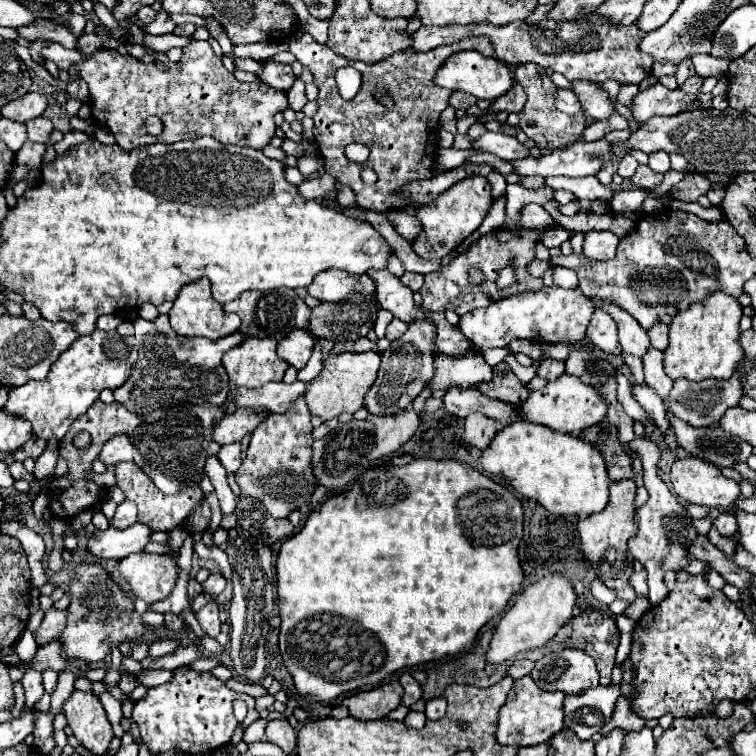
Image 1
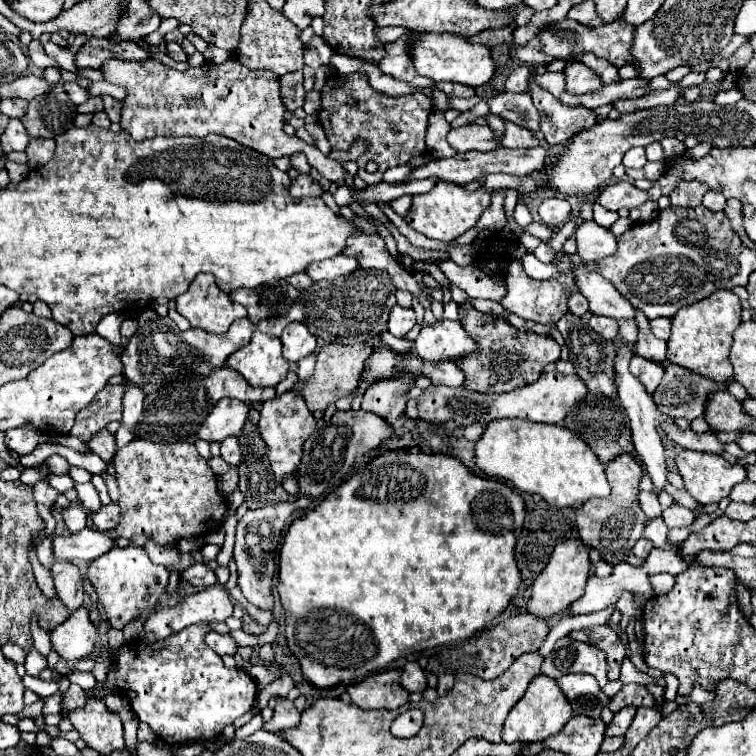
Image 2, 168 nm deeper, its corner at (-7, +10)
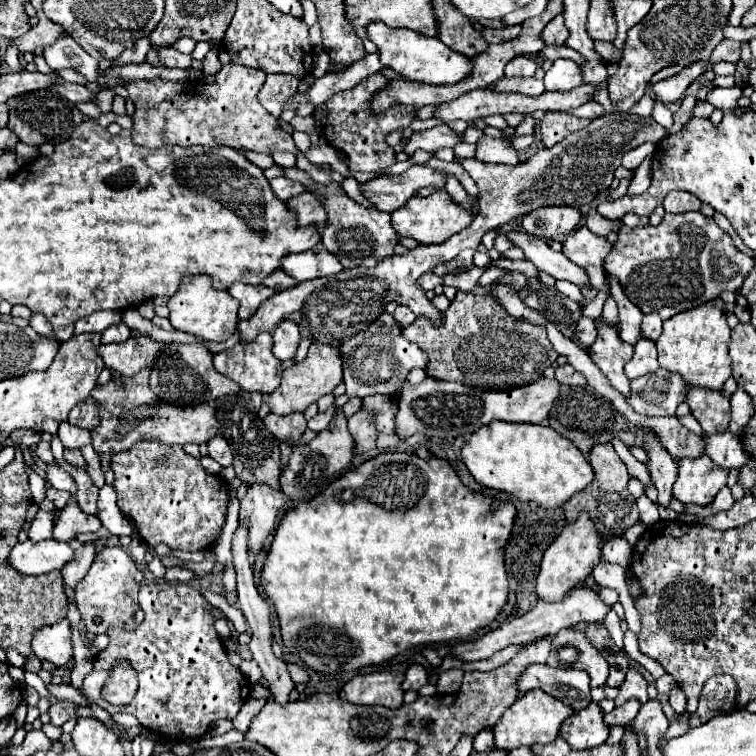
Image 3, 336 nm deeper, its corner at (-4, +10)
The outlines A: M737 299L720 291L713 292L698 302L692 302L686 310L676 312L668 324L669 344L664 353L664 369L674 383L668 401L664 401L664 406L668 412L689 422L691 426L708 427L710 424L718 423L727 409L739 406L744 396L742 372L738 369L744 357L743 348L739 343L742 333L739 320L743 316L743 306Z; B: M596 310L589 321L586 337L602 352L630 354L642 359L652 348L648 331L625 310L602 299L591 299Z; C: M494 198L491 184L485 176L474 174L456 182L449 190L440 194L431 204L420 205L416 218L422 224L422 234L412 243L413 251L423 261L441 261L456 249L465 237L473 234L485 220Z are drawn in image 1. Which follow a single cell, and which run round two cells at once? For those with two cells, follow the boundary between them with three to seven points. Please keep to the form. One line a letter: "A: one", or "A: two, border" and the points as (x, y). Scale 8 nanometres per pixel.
A: two, border (738, 372), (727, 379), (706, 377), (699, 381), (686, 378), (673, 380)
B: two, border (596, 307), (604, 308), (616, 323), (617, 340), (622, 354)
C: one

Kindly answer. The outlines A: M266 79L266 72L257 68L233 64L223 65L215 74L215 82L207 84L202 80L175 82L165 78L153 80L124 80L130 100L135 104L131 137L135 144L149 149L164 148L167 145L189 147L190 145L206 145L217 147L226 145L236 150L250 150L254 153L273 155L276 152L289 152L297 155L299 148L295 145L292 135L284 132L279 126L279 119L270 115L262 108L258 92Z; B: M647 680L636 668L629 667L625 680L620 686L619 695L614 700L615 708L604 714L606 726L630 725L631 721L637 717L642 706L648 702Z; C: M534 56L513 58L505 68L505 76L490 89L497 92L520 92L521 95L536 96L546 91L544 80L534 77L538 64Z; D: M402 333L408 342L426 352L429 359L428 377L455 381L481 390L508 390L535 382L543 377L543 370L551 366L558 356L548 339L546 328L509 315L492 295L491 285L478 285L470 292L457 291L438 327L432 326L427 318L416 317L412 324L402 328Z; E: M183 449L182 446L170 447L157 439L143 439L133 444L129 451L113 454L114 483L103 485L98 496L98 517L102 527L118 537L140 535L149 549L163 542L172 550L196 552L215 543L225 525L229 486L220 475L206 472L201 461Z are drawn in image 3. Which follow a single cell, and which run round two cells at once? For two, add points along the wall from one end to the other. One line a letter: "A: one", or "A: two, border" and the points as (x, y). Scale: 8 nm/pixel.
A: one
B: two, border (641, 705), (635, 698), (630, 698), (616, 707)
C: two, border (505, 76), (519, 76), (533, 77)
D: one
E: two, border (114, 483), (116, 505), (131, 520), (138, 534)

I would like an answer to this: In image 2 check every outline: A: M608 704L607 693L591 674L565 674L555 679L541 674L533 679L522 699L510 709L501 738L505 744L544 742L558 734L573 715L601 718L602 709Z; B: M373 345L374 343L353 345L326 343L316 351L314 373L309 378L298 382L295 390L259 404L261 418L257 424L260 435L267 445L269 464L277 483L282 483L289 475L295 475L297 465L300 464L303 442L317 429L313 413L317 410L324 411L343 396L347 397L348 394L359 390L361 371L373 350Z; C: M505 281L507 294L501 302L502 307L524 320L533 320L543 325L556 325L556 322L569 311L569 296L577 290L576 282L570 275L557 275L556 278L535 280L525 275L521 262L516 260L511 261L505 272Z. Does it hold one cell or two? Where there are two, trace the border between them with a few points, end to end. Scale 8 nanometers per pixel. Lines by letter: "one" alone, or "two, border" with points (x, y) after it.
A: two, border (555, 679), (556, 685), (571, 706), (573, 714)
B: two, border (295, 389), (295, 392), (312, 413)
C: one

